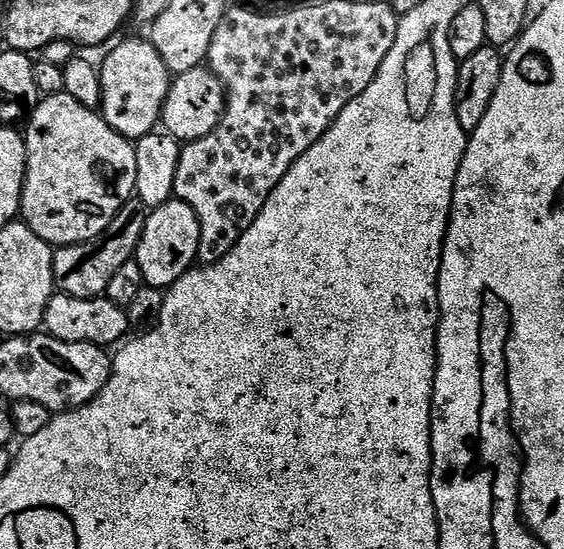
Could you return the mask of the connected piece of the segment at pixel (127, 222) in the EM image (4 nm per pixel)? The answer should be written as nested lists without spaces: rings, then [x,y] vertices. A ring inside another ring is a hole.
[[[131,200],[111,219],[109,226],[100,235],[78,245],[60,246],[53,254],[53,283],[60,292],[75,299],[91,299],[105,294],[112,277],[119,272],[123,263],[134,260],[143,227],[147,223],[150,210],[143,202]]]

